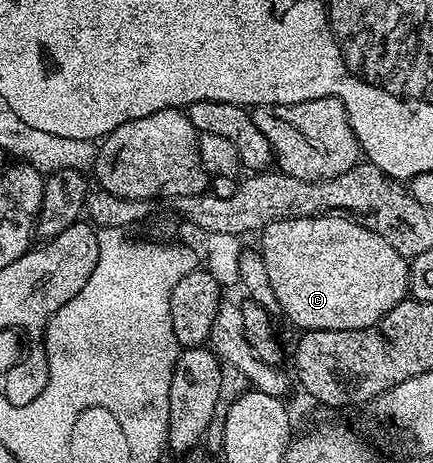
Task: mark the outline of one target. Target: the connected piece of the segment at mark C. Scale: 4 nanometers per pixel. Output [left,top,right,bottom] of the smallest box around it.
[258,214,409,330]

